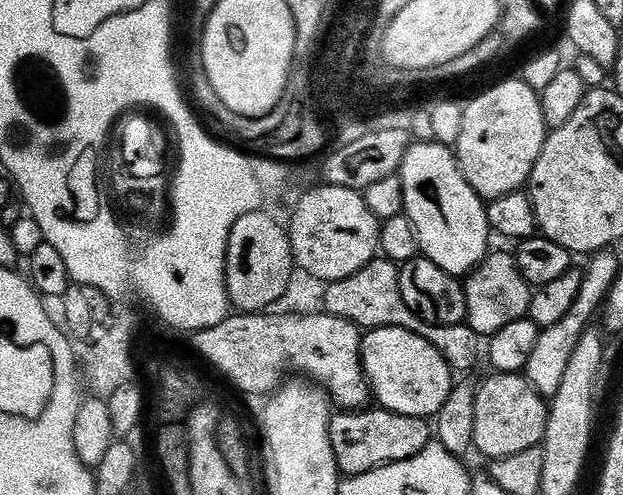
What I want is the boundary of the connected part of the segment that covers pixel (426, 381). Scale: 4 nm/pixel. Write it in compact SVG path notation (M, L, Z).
M397 326L372 328L362 333L359 357L367 376L369 392L378 407L397 414L431 418L450 394L453 385L451 368L425 338Z

